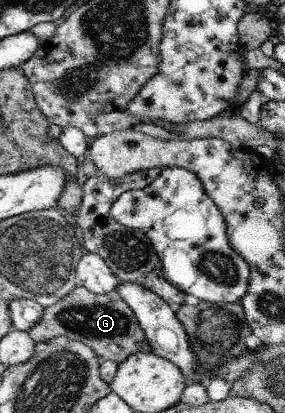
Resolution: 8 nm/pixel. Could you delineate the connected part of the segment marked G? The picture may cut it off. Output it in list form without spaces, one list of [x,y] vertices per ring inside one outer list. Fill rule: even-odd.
[[[77,285],[66,297],[45,307],[41,320],[28,332],[36,344],[58,336],[85,343],[101,360],[112,360],[117,364],[140,350],[144,353],[151,351],[133,309],[129,308],[127,301],[116,290],[107,294],[95,294],[84,286]]]

